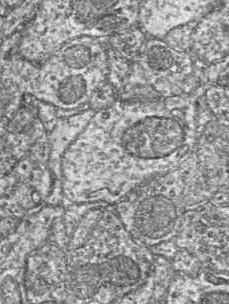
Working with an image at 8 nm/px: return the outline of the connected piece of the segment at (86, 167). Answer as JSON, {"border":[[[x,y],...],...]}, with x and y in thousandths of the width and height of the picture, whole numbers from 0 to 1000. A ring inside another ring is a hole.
{"border":[[[843,184],[843,247],[865,257],[873,283],[834,309],[755,316],[694,329],[528,329],[511,326],[480,352],[419,362],[415,378],[393,395],[376,421],[336,447],[336,454],[297,480],[271,513],[271,632],[297,664],[393,668],[463,664],[498,684],[498,671],[541,648],[572,625],[624,605],[642,592],[769,556],[790,520],[821,500],[847,497],[869,451],[869,414],[860,408],[865,326],[891,316],[900,293],[926,280],[904,273],[900,230],[913,211]]]}

